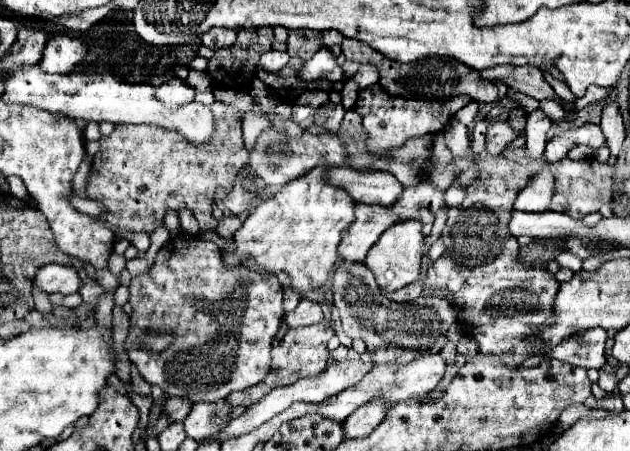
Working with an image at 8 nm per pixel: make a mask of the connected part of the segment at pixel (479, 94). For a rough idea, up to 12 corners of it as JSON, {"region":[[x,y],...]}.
{"region":[[358,39],[346,59],[374,63],[390,95],[448,101],[498,99],[498,87],[452,57],[400,65]]}

